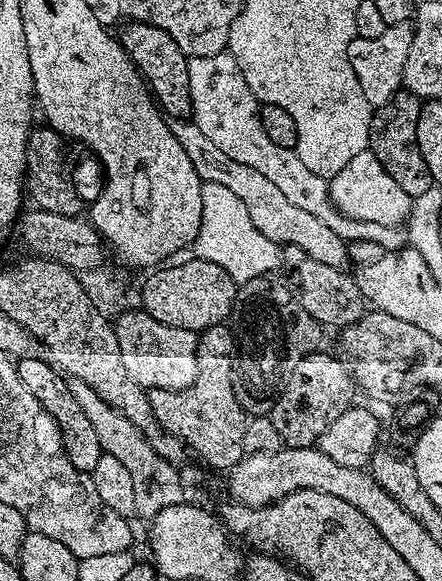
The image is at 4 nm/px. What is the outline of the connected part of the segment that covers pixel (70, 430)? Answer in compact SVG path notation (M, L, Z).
M22 356L16 361L16 365L23 386L27 386L27 390L31 390L35 398L39 398L43 410L47 410L47 414L51 414L54 422L61 427L61 439L65 442L65 453L71 466L75 466L75 470L91 474L95 470L95 462L99 462L103 453L99 437L91 427L91 418L83 414L83 406L79 406L79 402L75 402L75 394L71 394L69 380L52 363L38 356Z

